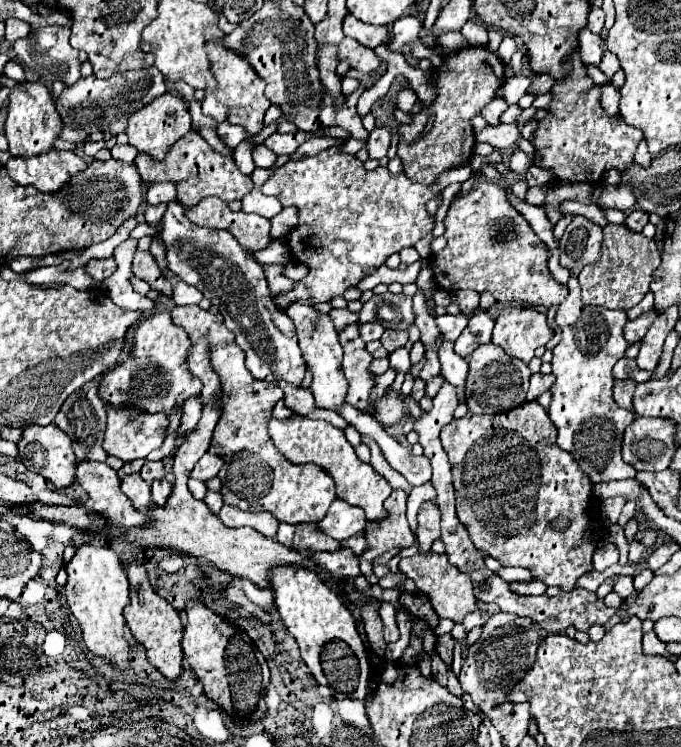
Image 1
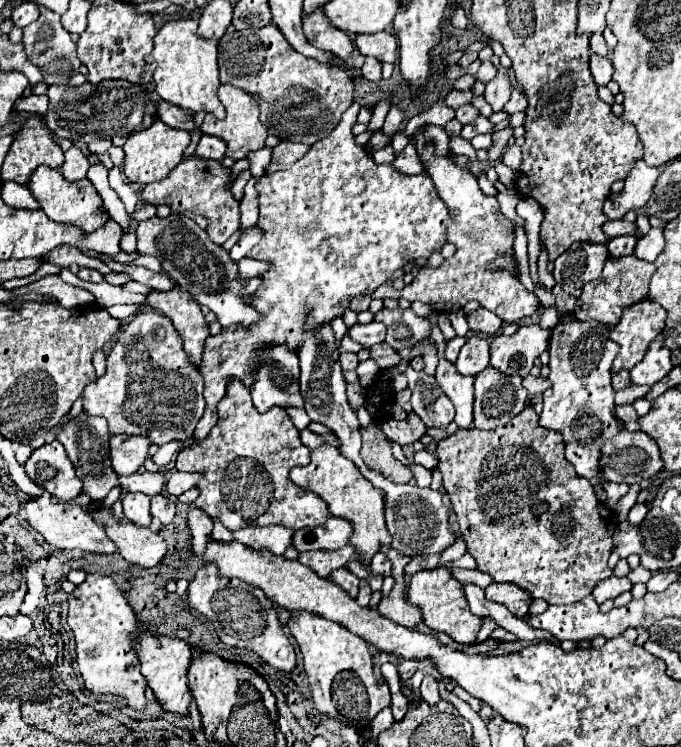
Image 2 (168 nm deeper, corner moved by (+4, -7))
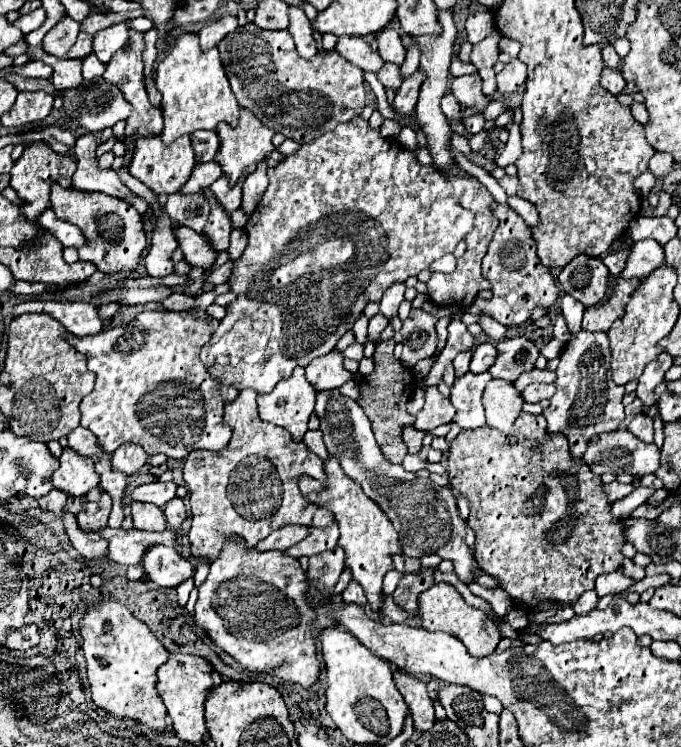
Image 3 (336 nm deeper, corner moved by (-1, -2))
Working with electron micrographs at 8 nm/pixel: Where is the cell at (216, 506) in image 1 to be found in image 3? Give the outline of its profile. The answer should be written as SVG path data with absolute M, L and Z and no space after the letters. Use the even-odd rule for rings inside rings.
M235 541L225 543L221 555L209 567L205 583L199 587L195 623L209 635L209 639L217 647L231 655L247 673L271 673L283 681L297 683L309 689L319 679L321 671L313 635L317 613L311 601L307 601L309 589L311 587L307 583L307 575L297 559L283 555L281 551L257 553L247 551L243 545L235 545Z

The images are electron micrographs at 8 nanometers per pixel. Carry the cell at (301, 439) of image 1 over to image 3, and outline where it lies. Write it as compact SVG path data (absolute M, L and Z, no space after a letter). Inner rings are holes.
M331 457L329 461L325 461L325 473L327 473L327 479L329 479L327 489L323 489L315 479L309 479L305 475L305 477L299 479L301 493L307 497L307 501L329 509L335 515L335 521L341 529L341 537L339 537L337 545L347 555L345 565L351 569L353 579L363 587L371 609L375 613L379 613L381 605L383 605L383 599L385 599L383 577L385 577L387 571L393 569L391 557L395 553L403 553L401 543L399 543L399 535L397 535L395 527L389 523L389 517L379 509L379 505L373 503L355 481L351 481L347 475L343 475L343 469L337 463L337 459Z

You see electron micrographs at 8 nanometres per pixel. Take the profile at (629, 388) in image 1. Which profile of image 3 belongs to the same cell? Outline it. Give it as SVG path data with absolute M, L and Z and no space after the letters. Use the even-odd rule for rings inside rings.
M635 415L627 427L643 443L653 443L653 419L649 415Z

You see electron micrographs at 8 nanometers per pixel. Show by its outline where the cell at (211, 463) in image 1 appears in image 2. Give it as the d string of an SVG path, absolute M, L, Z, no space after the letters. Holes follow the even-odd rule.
M174 472L168 480L166 490L170 496L180 496L182 492L194 488L198 484L198 480L200 480L200 472L192 472L192 474L190 472Z

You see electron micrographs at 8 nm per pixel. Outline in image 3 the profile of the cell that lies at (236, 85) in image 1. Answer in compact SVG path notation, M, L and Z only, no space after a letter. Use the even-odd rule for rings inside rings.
M241 109L241 119L239 119L239 125L233 129L229 127L227 123L219 123L217 129L219 133L219 139L221 139L221 145L217 149L217 155L215 155L215 161L221 165L223 169L223 175L229 177L229 185L235 187L235 183L241 179L241 177L247 177L249 173L255 171L255 167L265 161L271 151L275 149L271 139L273 139L273 131L267 129L253 113L249 113L247 109Z

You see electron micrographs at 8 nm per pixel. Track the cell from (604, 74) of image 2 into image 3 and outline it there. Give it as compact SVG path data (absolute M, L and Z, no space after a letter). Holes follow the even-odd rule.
M605 69L603 71L603 77L601 77L601 85L605 87L605 89L609 89L609 93L613 93L613 95L619 95L619 93L623 93L623 89L625 89L625 79L623 79L623 75L617 71L617 69Z

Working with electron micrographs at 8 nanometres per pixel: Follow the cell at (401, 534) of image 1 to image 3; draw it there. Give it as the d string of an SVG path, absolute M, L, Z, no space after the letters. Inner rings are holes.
M393 671L393 677L399 693L409 705L415 729L431 731L431 727L435 725L435 713L433 713L433 701L427 695L427 685L403 671Z

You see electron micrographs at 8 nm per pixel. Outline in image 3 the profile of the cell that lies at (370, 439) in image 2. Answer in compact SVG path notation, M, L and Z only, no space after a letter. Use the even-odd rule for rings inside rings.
M389 339L389 341L383 341L377 345L375 349L375 355L373 355L373 361L375 361L375 371L367 377L361 377L359 379L359 397L355 399L365 415L371 419L371 425L373 425L373 433L375 433L375 439L385 455L387 461L391 463L401 463L403 457L407 455L407 447L403 443L403 429L413 425L413 415L407 413L405 405L407 405L407 399L413 395L415 391L415 379L413 379L413 373L407 371L401 361L397 361L393 357L393 347L395 347L395 341Z

